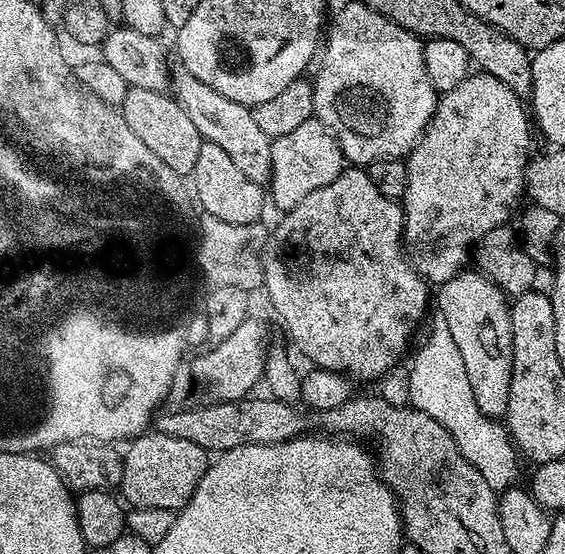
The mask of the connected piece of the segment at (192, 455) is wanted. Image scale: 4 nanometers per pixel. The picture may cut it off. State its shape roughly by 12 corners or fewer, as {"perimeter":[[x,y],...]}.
{"perimeter":[[140,433],[119,493],[132,508],[179,512],[208,471],[209,451]]}

